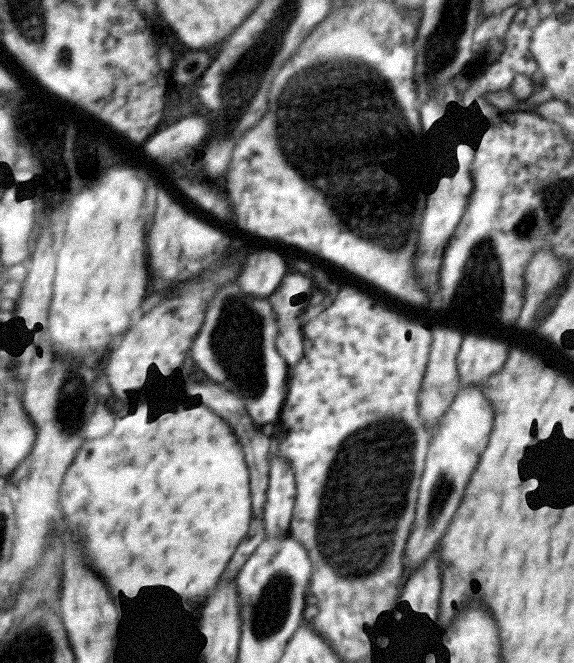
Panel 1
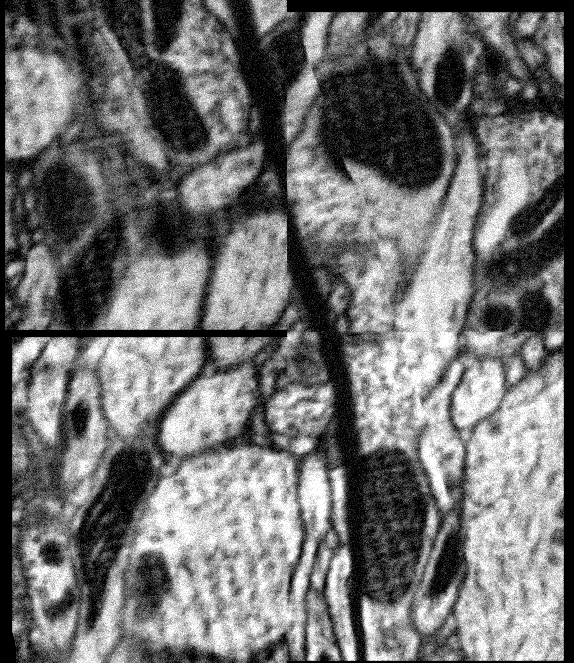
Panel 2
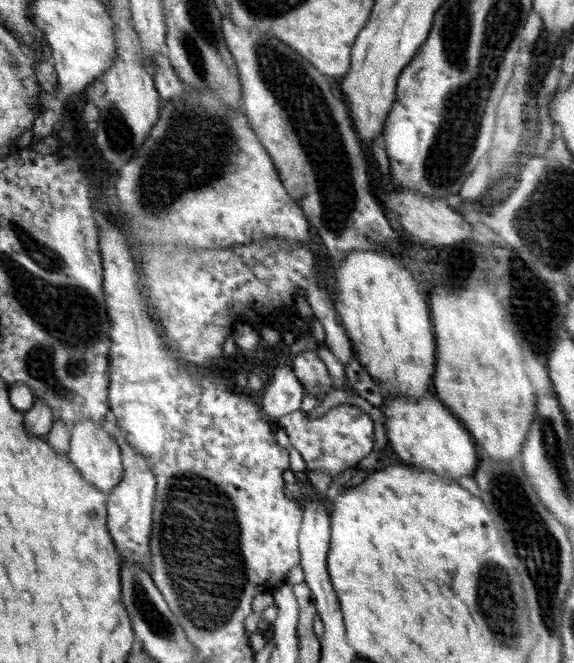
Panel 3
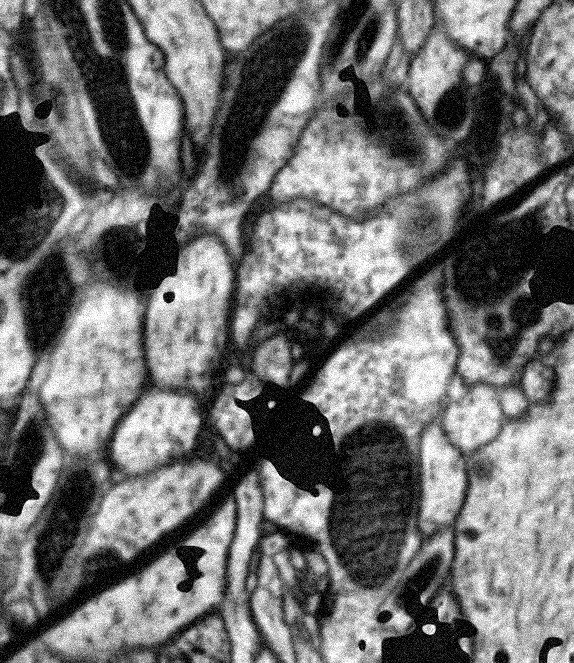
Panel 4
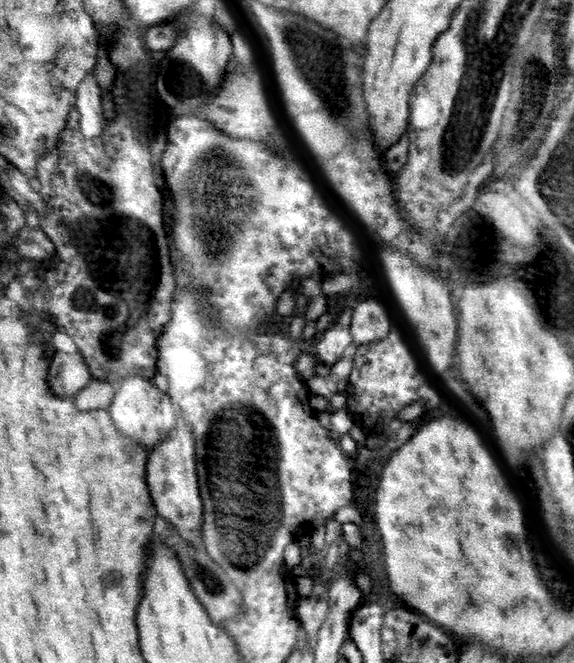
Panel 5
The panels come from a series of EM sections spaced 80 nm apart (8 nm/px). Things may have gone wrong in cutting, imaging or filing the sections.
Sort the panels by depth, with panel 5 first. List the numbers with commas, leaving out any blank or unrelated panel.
5, 4, 3, 2, 1

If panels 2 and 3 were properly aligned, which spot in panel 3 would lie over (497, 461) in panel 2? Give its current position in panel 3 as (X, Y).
(76, 514)

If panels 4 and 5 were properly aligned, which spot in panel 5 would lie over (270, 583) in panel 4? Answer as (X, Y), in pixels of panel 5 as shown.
(344, 569)

